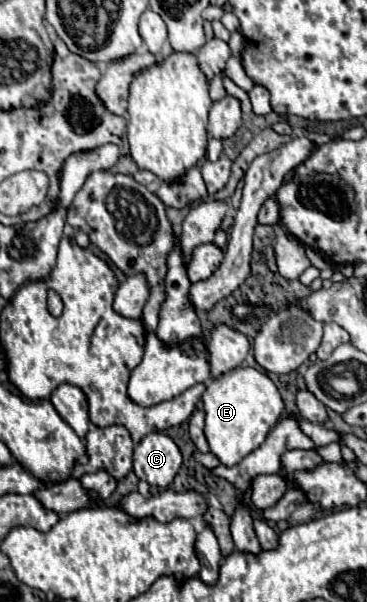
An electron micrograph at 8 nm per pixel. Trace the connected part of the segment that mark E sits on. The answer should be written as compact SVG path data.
M238 367L218 379L210 379L202 395L202 409L206 413L204 435L210 451L226 467L238 465L248 453L260 447L284 413L282 397L276 385L264 371L254 367Z

